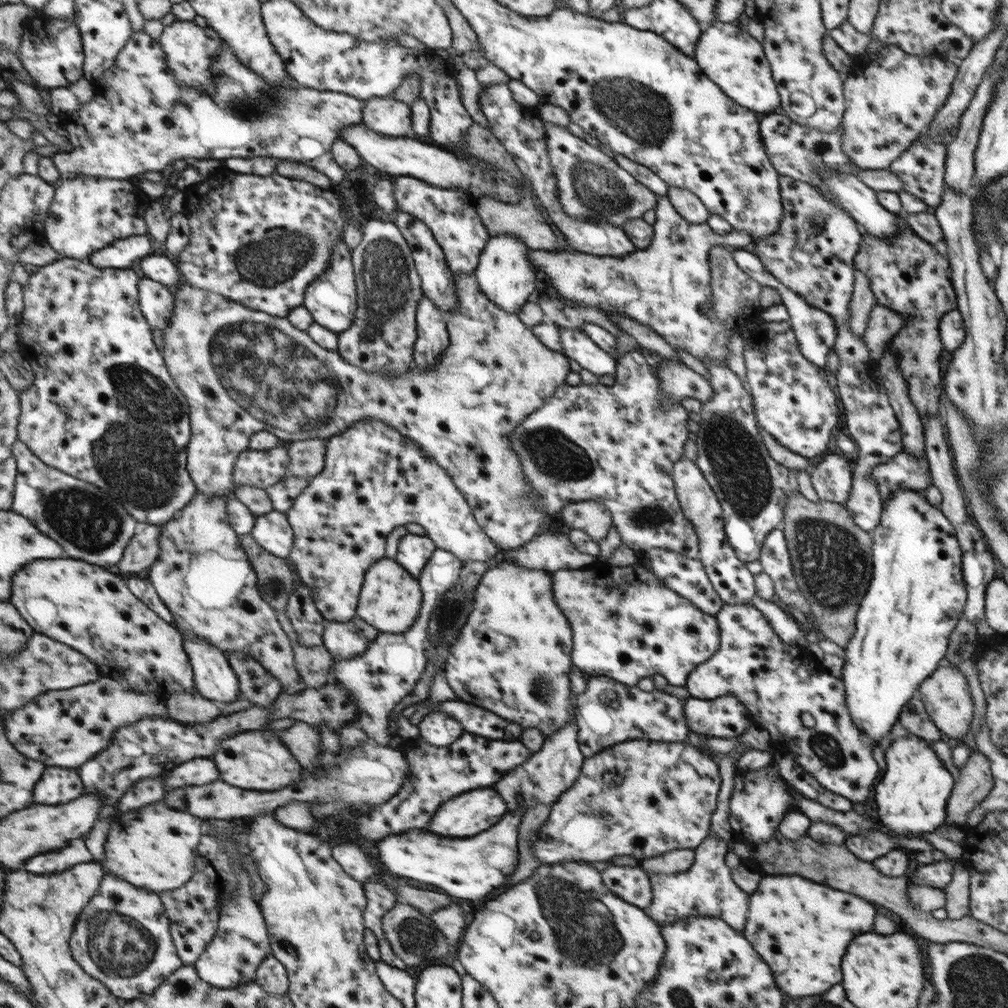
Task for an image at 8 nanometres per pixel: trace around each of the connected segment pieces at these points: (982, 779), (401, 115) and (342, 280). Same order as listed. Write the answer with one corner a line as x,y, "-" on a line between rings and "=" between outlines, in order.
971,751
969,759
960,768
952,796
948,798
948,821
945,827
960,828
967,819
967,812
979,804
992,789
989,759
985,755
=
391,96
364,101
362,122
373,132
385,136
403,137
411,134
410,106
=
344,240
333,247
333,258
327,271
317,278
317,281
308,286
305,299
305,308
313,315
314,322
336,332
344,333
351,328
358,309
358,286
356,272
352,261
352,251

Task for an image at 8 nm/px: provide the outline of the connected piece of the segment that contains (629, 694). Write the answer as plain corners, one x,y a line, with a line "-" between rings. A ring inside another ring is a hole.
590,676
585,691
574,699
576,742
584,758
626,740
681,743
689,733
683,722
683,701
661,691
641,691
638,687
627,687
606,676

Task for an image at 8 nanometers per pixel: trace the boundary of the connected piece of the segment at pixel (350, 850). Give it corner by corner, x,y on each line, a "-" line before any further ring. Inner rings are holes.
351,841
343,842
335,845
332,853
337,862
340,862
341,866
359,882
367,883
373,876
373,864
357,844

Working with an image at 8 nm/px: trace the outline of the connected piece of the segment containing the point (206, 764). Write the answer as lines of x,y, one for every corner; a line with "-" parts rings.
195,757
162,776
166,792
180,786
205,786
221,779
217,763
209,757

